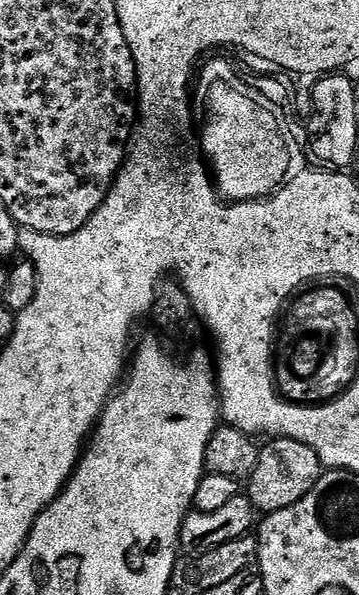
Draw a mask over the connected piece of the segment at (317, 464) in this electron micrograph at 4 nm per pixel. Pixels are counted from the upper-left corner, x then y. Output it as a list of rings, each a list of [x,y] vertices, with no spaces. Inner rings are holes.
[[[274,438],[266,447],[260,448],[257,464],[247,480],[247,498],[253,502],[258,512],[268,513],[287,509],[287,505],[295,505],[315,485],[315,481],[323,473],[323,468],[315,449],[303,445],[294,439]]]

